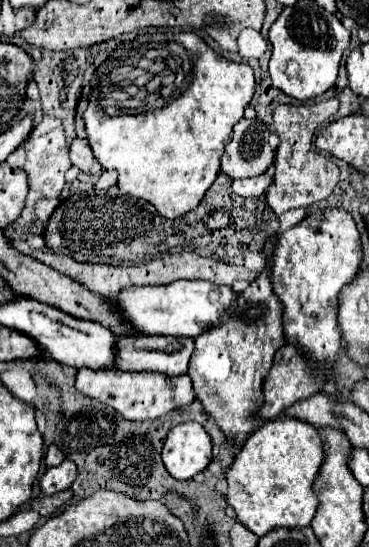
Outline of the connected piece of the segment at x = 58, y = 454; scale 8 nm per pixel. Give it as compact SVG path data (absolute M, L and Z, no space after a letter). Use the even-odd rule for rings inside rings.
M48 446L48 450L46 450L46 458L44 458L44 462L46 462L46 466L50 468L50 466L58 466L58 464L62 464L66 460L66 456L64 456L64 452L58 448L58 446Z

